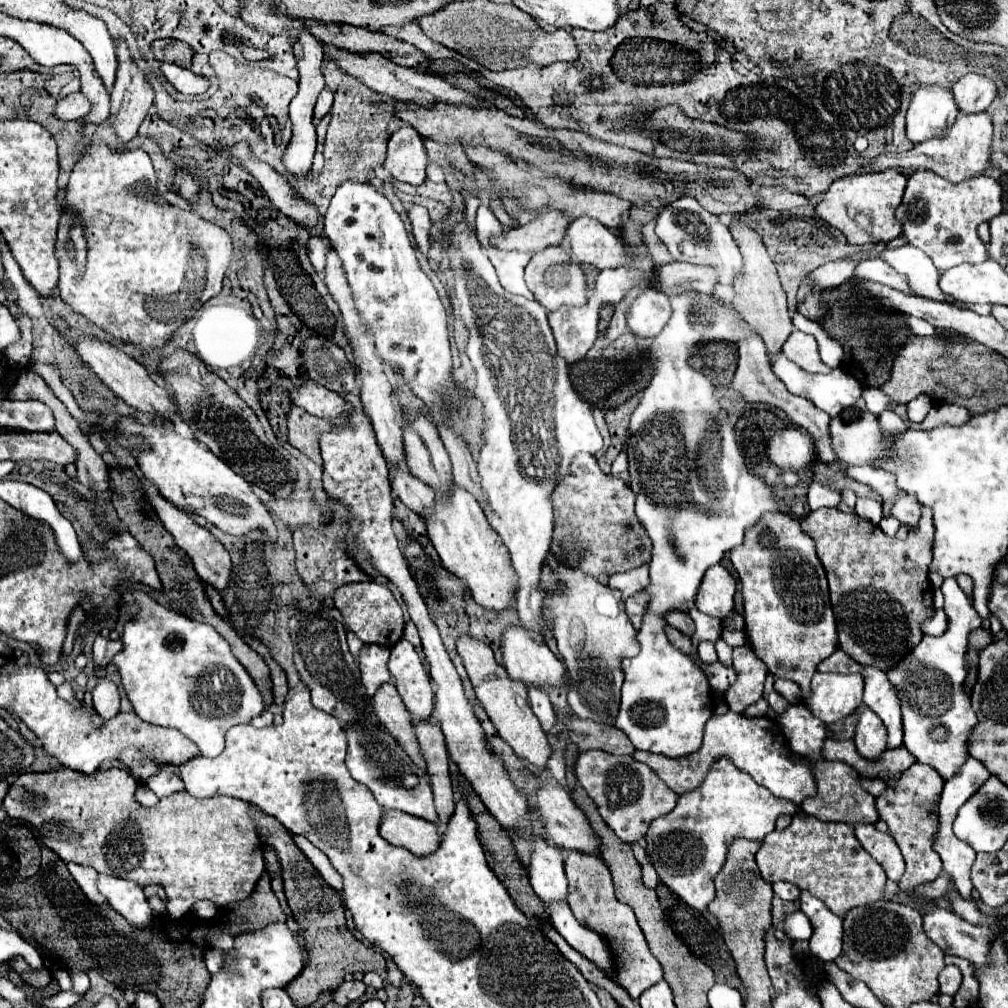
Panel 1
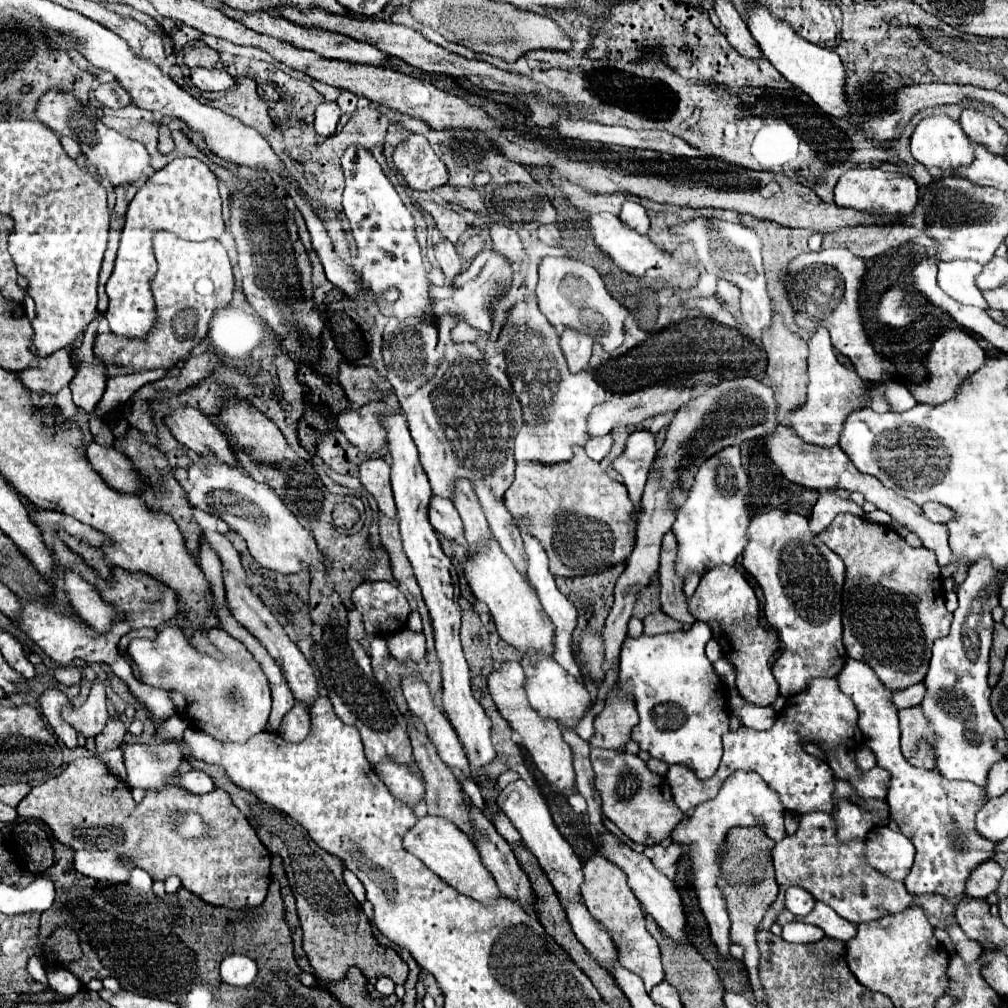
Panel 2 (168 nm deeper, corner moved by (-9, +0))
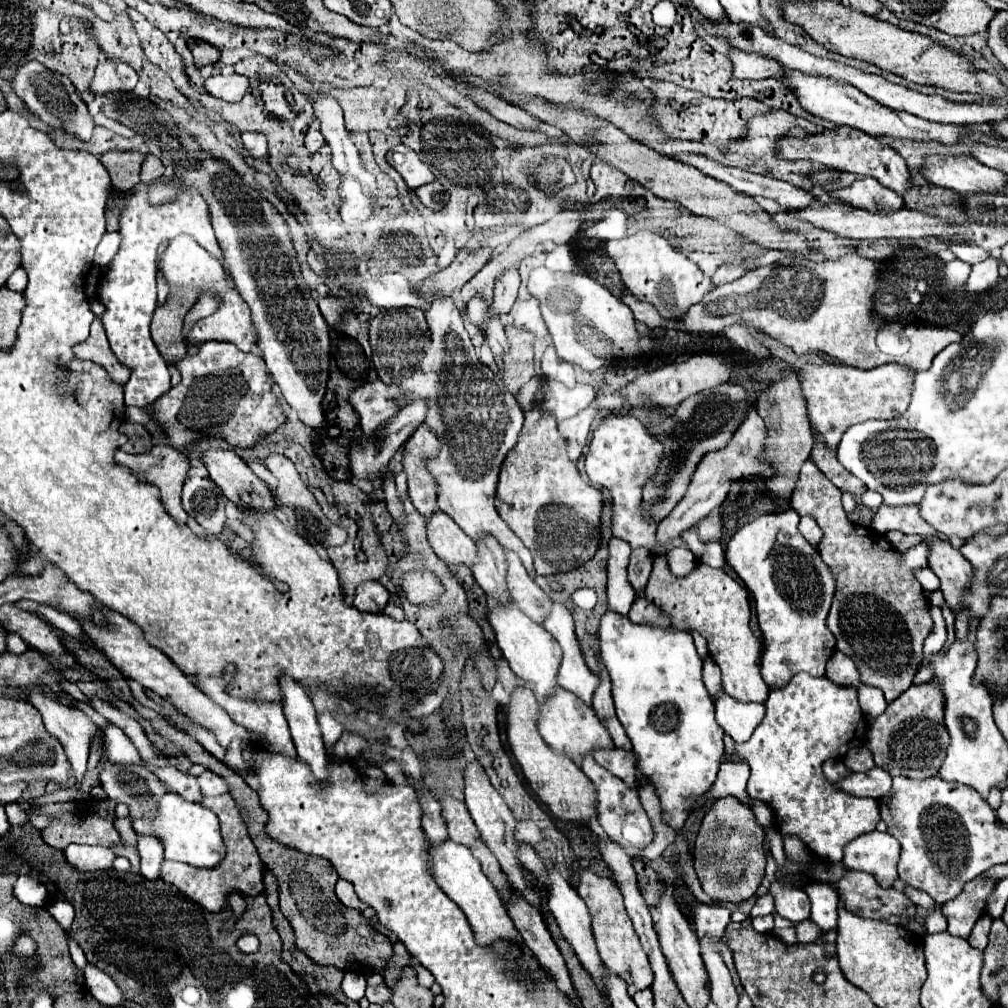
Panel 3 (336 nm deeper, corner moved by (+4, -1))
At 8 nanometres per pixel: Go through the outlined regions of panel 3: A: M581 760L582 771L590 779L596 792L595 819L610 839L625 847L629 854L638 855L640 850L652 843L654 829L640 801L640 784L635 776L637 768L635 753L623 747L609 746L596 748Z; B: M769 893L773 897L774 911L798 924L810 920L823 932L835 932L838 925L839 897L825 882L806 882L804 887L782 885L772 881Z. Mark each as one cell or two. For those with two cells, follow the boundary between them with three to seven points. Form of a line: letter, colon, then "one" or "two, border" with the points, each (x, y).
A: two, border (592, 753), (593, 758), (599, 764), (627, 784), (638, 788)
B: two, border (804, 887), (810, 905), (809, 919)

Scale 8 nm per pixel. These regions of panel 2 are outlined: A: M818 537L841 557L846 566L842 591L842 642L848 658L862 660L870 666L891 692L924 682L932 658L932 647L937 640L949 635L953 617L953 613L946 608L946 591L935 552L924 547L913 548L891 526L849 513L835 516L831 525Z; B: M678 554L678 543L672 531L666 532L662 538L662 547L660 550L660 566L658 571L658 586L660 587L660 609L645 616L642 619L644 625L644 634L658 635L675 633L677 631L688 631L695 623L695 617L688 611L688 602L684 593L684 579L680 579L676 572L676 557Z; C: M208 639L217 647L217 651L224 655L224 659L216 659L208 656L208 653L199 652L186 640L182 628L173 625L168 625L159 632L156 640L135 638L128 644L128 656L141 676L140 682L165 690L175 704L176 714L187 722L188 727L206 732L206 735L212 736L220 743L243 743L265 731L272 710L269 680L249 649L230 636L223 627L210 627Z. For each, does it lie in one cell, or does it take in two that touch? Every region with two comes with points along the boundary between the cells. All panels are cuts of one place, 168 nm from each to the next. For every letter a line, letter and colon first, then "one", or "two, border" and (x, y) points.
A: one
B: two, border (659, 609), (672, 618), (690, 625)
C: one

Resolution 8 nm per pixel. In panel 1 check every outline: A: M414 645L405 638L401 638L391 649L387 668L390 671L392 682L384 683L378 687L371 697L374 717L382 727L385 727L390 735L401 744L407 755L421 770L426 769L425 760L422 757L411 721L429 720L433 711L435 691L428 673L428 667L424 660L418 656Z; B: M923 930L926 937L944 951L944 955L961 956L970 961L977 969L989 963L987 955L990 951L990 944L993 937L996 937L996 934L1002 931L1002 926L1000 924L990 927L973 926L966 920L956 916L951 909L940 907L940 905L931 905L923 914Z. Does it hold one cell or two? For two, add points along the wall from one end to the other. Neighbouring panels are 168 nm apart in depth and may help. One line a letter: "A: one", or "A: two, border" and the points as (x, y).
A: two, border (392, 682), (402, 701), (412, 719)
B: one

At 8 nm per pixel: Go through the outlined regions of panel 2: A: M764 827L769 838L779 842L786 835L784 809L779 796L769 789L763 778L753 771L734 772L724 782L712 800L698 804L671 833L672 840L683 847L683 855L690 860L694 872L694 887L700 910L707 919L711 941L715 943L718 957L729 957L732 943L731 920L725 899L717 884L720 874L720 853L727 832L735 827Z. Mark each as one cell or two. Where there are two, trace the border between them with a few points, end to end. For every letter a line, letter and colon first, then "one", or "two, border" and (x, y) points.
A: one

